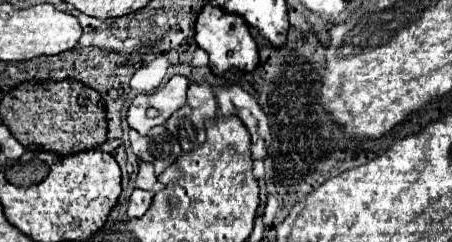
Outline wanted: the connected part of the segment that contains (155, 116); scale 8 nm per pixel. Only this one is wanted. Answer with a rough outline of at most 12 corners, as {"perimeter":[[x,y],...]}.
{"perimeter":[[174,75],[156,93],[134,97],[128,125],[146,135],[186,103],[188,79]]}

